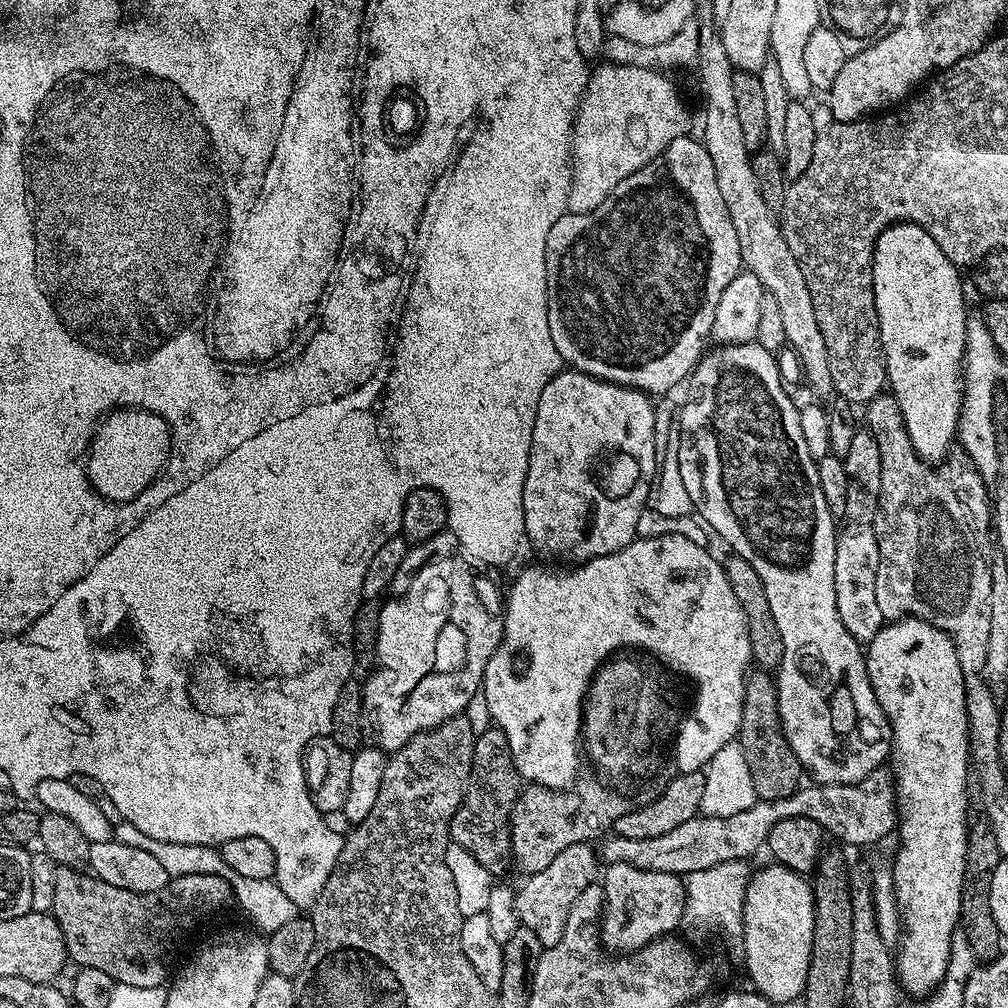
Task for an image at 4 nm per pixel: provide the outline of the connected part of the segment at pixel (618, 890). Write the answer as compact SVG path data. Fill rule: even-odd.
M626 862L608 864L605 869L602 872L604 907L598 927L601 945L609 953L636 952L651 940L675 933L672 931L685 919L685 881L681 877L669 872L643 872Z

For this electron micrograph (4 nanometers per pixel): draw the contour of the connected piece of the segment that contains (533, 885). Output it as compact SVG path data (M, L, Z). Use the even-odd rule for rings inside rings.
M591 843L566 846L566 850L562 850L562 854L558 854L558 858L554 858L554 862L550 862L550 866L546 866L546 870L531 873L525 879L528 881L518 888L516 892L516 919L523 927L528 928L536 935L541 949L554 946L558 942L558 938L562 938L562 930L566 928L566 914L570 914L570 906L574 906L578 894L582 894L582 890L586 890L586 886L590 886L597 879L596 856L598 860L598 852L597 849L595 852L592 848L595 847Z

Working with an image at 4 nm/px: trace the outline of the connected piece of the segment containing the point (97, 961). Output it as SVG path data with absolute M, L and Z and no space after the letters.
M57 867L56 877L54 878L54 906L50 915L58 922L58 926L62 930L62 938L66 949L66 956L69 961L72 960L76 966L80 968L93 968L94 970L103 970L104 973L110 974L110 978L115 980L117 984L125 984L126 986L146 986L147 988L161 987L169 979L168 976L168 943L175 938L179 932L188 932L203 916L208 916L211 912L216 912L224 903L230 900L230 884L229 881L220 874L186 874L185 876L173 876L169 879L166 886L162 886L162 890L154 890L153 892L131 892L130 890L122 890L118 886L110 886L110 882L102 882L96 876L89 874L84 870L74 868Z

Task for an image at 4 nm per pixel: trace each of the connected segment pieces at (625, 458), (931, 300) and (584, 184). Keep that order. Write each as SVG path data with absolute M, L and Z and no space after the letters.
M561 370L555 378L546 382L546 390L542 390L542 398L538 398L538 414L534 418L528 473L522 490L524 534L529 545L532 543L538 551L545 552L548 556L557 556L560 560L583 562L606 554L614 554L637 539L638 518L642 518L642 514L649 507L649 496L658 473L658 461L655 454L655 408L653 397L649 393L640 392L637 388L627 388L621 384L611 384L608 380L588 376L585 372Z
M903 222L891 224L886 230L882 230L882 234L877 238L872 251L872 301L876 307L878 322L880 323L880 345L884 351L886 370L888 371L887 387L898 402L900 413L904 419L904 428L908 432L908 437L912 440L914 450L920 455L921 460L929 466L939 465L953 451L952 442L954 446L960 427L960 407L964 402L962 365L964 347L966 346L966 322L970 315L969 309L964 309L964 284L960 281L960 276L962 276L961 269L957 268L954 262L950 262L950 258L946 258L943 243L937 240L933 233L921 228L919 224Z
M607 62L601 65L597 72L595 69L589 75L588 86L572 121L572 189L568 195L568 212L589 212L602 206L622 178L630 178L630 174L642 170L642 166L660 156L674 138L682 138L690 132L688 112L663 71Z

